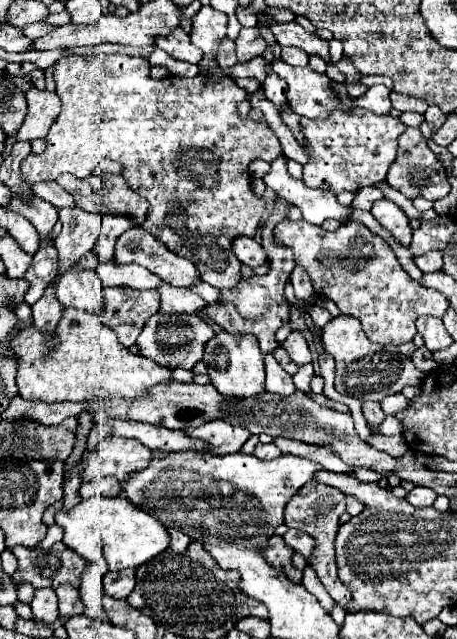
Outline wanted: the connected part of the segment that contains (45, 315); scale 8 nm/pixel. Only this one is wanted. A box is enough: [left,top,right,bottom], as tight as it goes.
[31,283,63,333]

